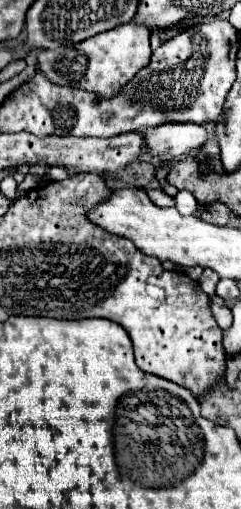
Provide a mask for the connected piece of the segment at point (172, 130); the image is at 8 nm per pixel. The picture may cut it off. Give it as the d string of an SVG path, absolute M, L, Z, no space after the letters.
M164 123L156 129L146 129L146 145L160 159L178 159L210 141L204 125L196 123Z

